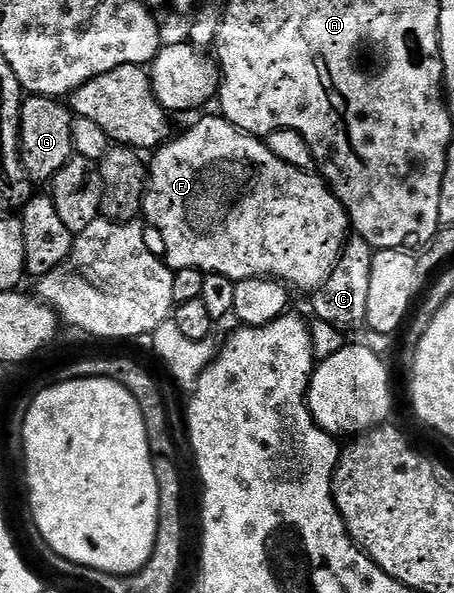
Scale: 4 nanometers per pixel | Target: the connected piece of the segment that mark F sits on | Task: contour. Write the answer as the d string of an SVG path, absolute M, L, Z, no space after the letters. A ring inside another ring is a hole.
M222 116L203 118L174 138L158 147L155 159L150 159L141 211L163 241L167 265L174 271L202 270L204 274L229 276L235 283L250 278L274 279L306 292L319 290L349 237L347 211L322 177L277 160L262 137L246 134Z

